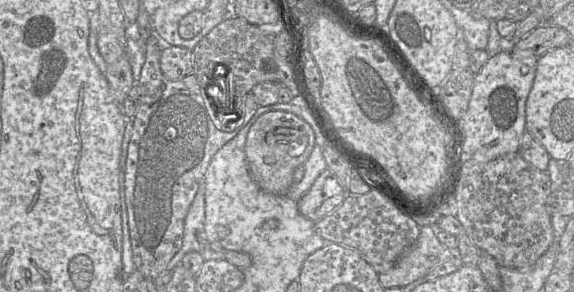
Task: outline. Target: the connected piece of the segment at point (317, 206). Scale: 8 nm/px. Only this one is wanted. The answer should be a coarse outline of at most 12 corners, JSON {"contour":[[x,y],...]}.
{"contour":[[326,168],[298,201],[317,222],[339,207],[347,193]]}

